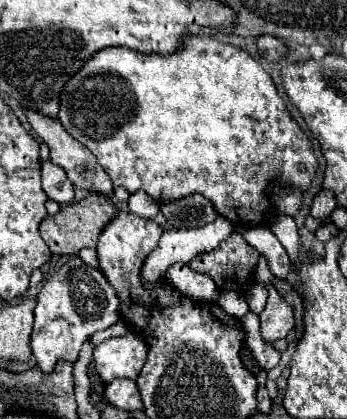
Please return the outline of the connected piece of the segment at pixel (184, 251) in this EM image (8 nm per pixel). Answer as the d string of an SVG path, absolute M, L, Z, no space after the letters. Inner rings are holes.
M221 216L203 228L195 230L169 230L165 236L161 236L159 246L147 256L147 262L143 262L143 280L145 284L153 284L157 280L165 278L167 268L173 262L189 262L191 258L216 249L221 240L225 240L233 232L233 224L229 220L223 220Z

